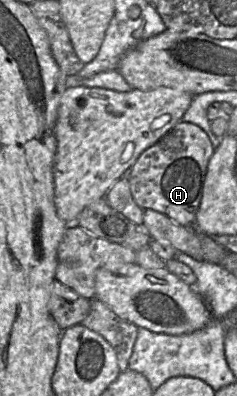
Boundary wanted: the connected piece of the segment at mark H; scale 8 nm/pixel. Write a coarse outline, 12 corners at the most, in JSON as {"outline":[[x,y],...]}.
{"outline":[[177,123],[144,150],[128,182],[134,202],[193,225],[215,150]]}

